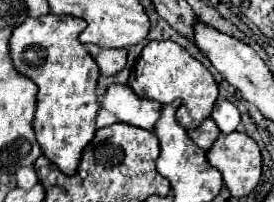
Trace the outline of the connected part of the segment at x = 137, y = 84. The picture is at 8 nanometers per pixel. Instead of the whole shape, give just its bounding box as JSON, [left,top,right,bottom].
[129,40,219,152]

